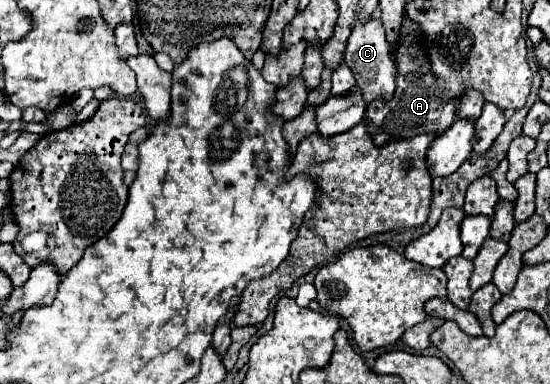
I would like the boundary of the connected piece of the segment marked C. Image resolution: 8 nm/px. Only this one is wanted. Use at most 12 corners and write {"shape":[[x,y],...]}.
{"shape":[[379,19],[355,23],[345,47],[365,101],[391,99],[395,65]]}

